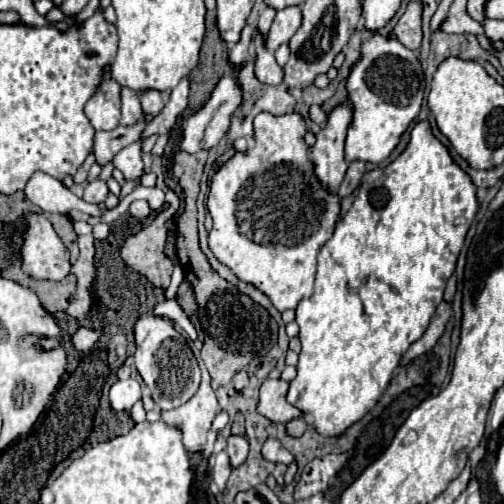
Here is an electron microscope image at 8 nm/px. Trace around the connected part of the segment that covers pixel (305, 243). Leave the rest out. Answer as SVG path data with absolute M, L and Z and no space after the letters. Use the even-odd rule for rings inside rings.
M259 113L255 117L255 147L245 151L245 153L235 153L233 159L229 159L215 175L213 175L213 181L211 181L211 191L209 191L209 213L213 217L213 229L209 233L209 247L211 251L215 253L215 257L227 265L241 281L245 283L253 283L257 289L261 289L271 301L273 305L283 313L287 309L295 309L299 305L301 299L307 299L311 293L313 293L313 281L315 281L315 269L317 269L317 253L321 249L321 245L325 241L331 239L333 235L333 229L339 221L339 195L335 193L329 193L315 177L313 173L313 163L309 161L309 147L305 145L303 137L305 137L305 121L301 115L297 113L289 113L289 115L281 115L281 117L275 117L271 113Z

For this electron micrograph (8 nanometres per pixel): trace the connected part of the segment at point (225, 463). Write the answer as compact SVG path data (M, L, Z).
M221 451L219 455L213 457L211 461L211 471L213 471L213 483L217 485L219 491L225 489L225 483L231 475L231 465L229 465L229 455L225 451Z

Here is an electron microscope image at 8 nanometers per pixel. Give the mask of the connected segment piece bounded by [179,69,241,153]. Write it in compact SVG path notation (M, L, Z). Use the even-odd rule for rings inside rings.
M231 69L217 83L211 99L197 113L193 113L189 119L183 121L183 137L181 137L181 143L179 143L181 151L185 151L185 153L197 153L201 149L215 147L223 139L223 135L229 131L231 115L239 107L239 103L241 103L241 87L235 83L235 69Z

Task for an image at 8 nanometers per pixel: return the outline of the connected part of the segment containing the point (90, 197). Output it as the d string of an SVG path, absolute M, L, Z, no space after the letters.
M95 179L95 181L89 181L87 187L85 187L85 193L83 193L83 199L87 203L103 203L105 197L107 197L109 189L105 185L105 181L101 179Z

